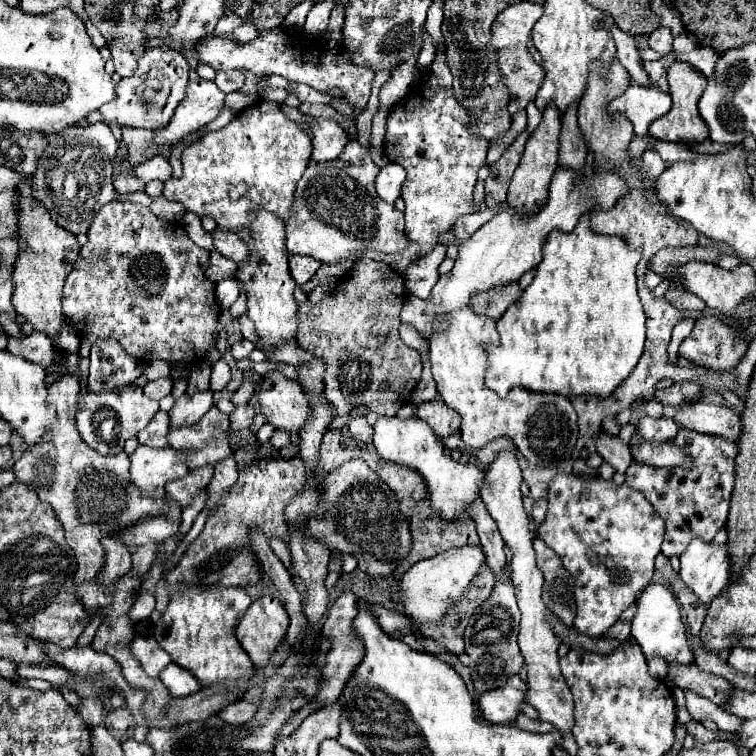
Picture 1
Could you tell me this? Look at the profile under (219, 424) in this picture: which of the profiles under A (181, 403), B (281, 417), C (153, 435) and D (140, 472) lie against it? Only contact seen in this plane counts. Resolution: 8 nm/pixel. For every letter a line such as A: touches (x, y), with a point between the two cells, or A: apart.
A: touches (194, 422)
B: apart
C: touches (166, 436)
D: touches (181, 451)

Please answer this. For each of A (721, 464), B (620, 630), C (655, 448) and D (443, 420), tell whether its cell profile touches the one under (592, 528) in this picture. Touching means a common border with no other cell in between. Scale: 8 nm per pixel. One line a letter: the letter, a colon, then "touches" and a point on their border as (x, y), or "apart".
A: touches (654, 511)
B: touches (610, 627)
C: apart
D: apart

